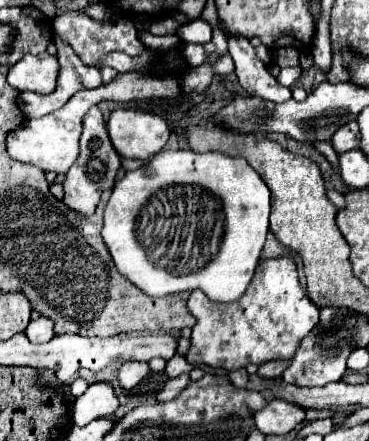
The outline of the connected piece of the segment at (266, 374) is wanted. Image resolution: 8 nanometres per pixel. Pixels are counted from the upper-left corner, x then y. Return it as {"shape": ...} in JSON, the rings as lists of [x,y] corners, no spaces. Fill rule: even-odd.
{"shape":[[[287,360],[265,362],[263,366],[259,366],[259,370],[257,370],[257,376],[261,376],[261,378],[279,378],[287,366],[289,366],[289,362],[287,362]]]}

